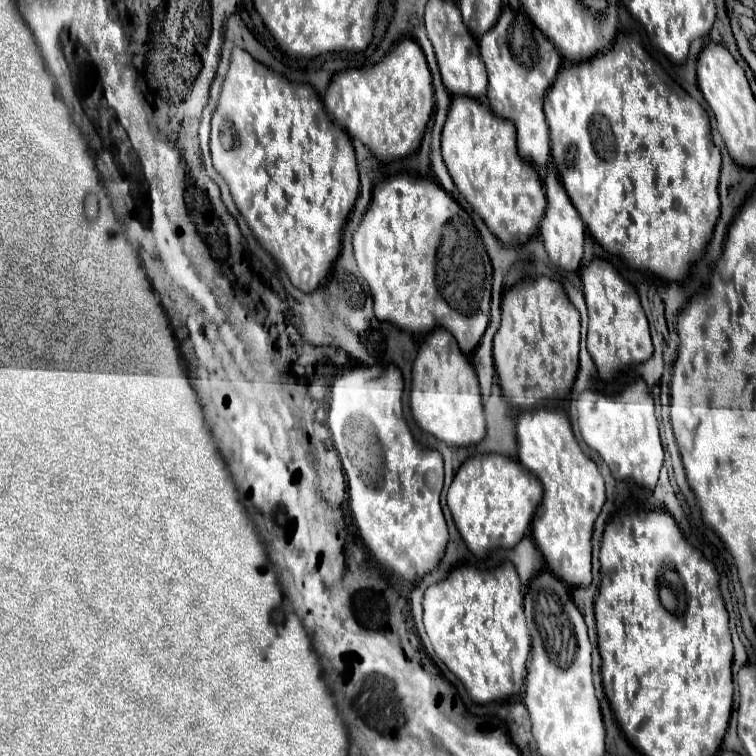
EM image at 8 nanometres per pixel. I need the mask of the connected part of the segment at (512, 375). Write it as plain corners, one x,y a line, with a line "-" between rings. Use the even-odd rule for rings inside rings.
536,277
514,285
502,299
502,323
494,339
502,397
520,411
536,403
568,397
578,371
578,343
580,315
560,283

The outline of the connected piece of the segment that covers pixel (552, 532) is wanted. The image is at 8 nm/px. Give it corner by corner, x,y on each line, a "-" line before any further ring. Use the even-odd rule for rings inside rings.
534,409
524,411
518,417
516,423
516,437
518,437
518,459
520,465
524,465
526,471
534,473
542,485
544,485
544,499
540,507
536,509
536,515
532,519
532,539
536,547
540,549
546,565
550,571
556,571
560,579
570,587
588,587
592,581
590,573
590,559
592,559
592,529
594,521
604,505
604,481
602,475
592,459
588,459
580,445
574,439
568,415
562,411
550,411
550,409

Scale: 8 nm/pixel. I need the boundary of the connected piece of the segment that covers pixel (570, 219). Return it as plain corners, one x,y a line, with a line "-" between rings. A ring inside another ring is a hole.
548,173
548,177
544,179
544,189
546,189
546,199
548,199
548,207
540,225
540,235
546,247
546,253
550,257
550,261
566,271
578,271
580,267
580,259
584,253
584,235
586,235
586,227
576,211
576,207
572,207
572,201
568,199
562,183
558,181
556,173

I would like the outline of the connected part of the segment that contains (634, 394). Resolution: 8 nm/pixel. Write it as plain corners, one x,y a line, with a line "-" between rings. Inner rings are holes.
636,379
620,397
584,391
578,397
578,425
584,443
608,465
614,479
632,479
644,489
654,489
664,463
654,399
642,379

